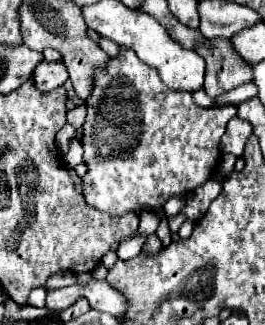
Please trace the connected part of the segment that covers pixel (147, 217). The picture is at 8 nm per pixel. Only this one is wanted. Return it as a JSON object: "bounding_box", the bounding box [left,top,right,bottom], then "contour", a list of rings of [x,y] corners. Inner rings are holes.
{"bounding_box":[139,211,159,239],"contour":[[[143,211],[143,213],[141,213],[141,223],[139,223],[139,235],[141,235],[143,239],[147,239],[149,235],[155,233],[157,225],[159,225],[159,215],[157,215],[157,213],[153,215],[151,211]]]}

